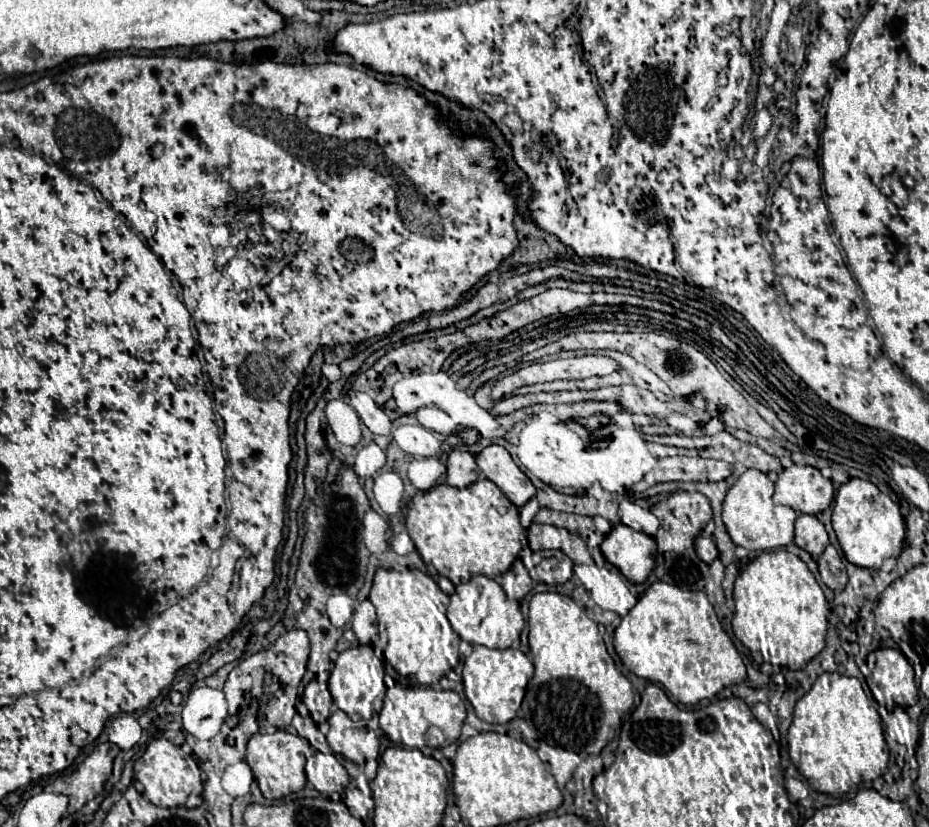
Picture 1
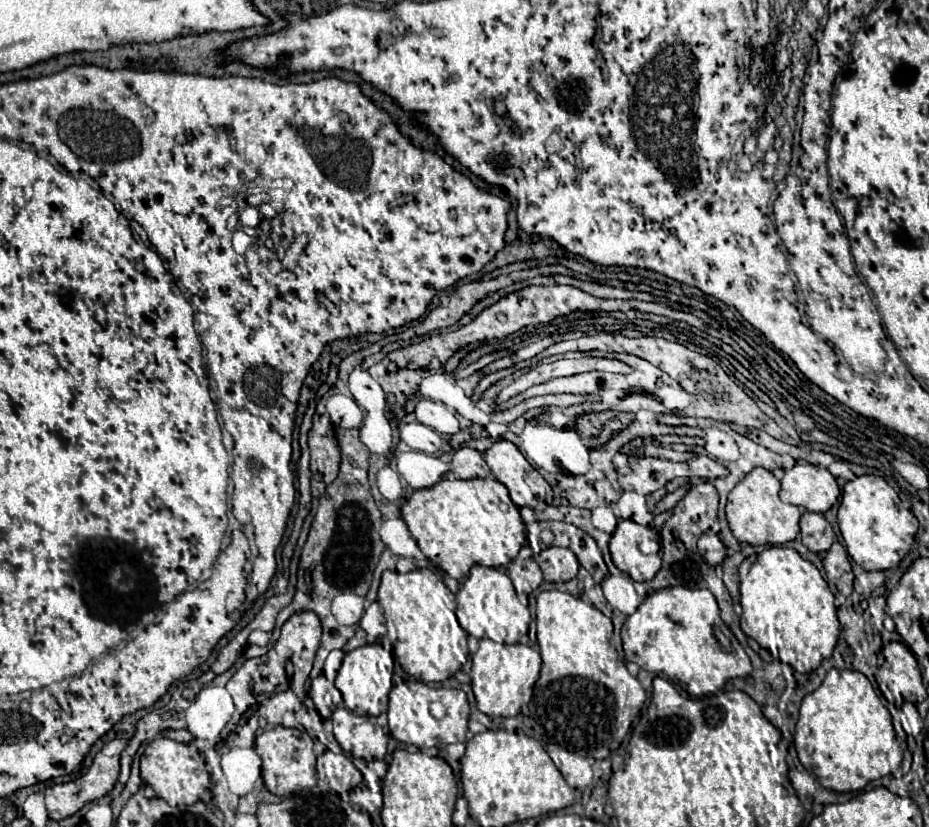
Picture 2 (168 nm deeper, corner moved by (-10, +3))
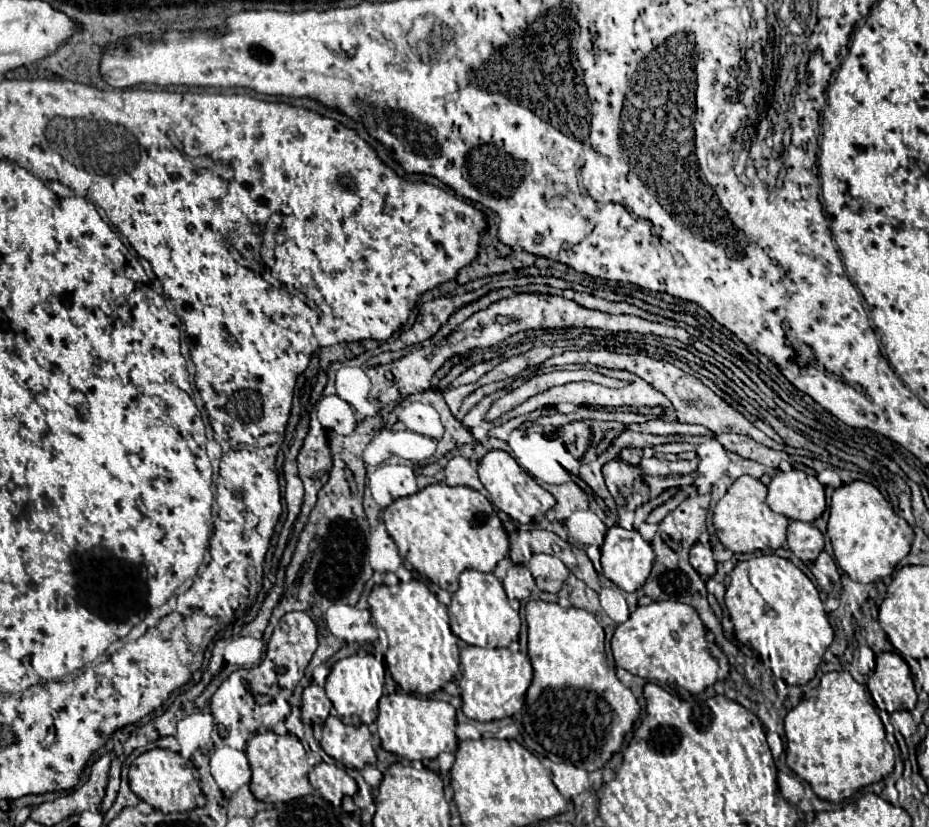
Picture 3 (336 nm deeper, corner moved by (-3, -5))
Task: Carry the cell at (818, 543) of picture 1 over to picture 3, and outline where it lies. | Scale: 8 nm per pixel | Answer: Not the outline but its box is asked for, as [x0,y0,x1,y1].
[787,522,823,566]

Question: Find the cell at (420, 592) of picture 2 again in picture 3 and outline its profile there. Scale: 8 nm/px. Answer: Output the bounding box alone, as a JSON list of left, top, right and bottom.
[355,580,459,694]

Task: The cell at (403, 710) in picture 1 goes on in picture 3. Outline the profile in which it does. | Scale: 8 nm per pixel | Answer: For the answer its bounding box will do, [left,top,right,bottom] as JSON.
[377,694,457,760]

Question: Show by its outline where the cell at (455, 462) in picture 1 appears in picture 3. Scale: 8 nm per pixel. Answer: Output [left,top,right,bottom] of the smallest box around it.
[445,458,485,494]

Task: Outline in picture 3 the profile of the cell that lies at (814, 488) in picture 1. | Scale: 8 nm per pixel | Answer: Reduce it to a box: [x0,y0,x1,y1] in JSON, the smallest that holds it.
[767,470,827,522]

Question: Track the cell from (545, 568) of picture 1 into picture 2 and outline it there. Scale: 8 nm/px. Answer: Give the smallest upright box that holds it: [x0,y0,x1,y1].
[534,546,578,584]

